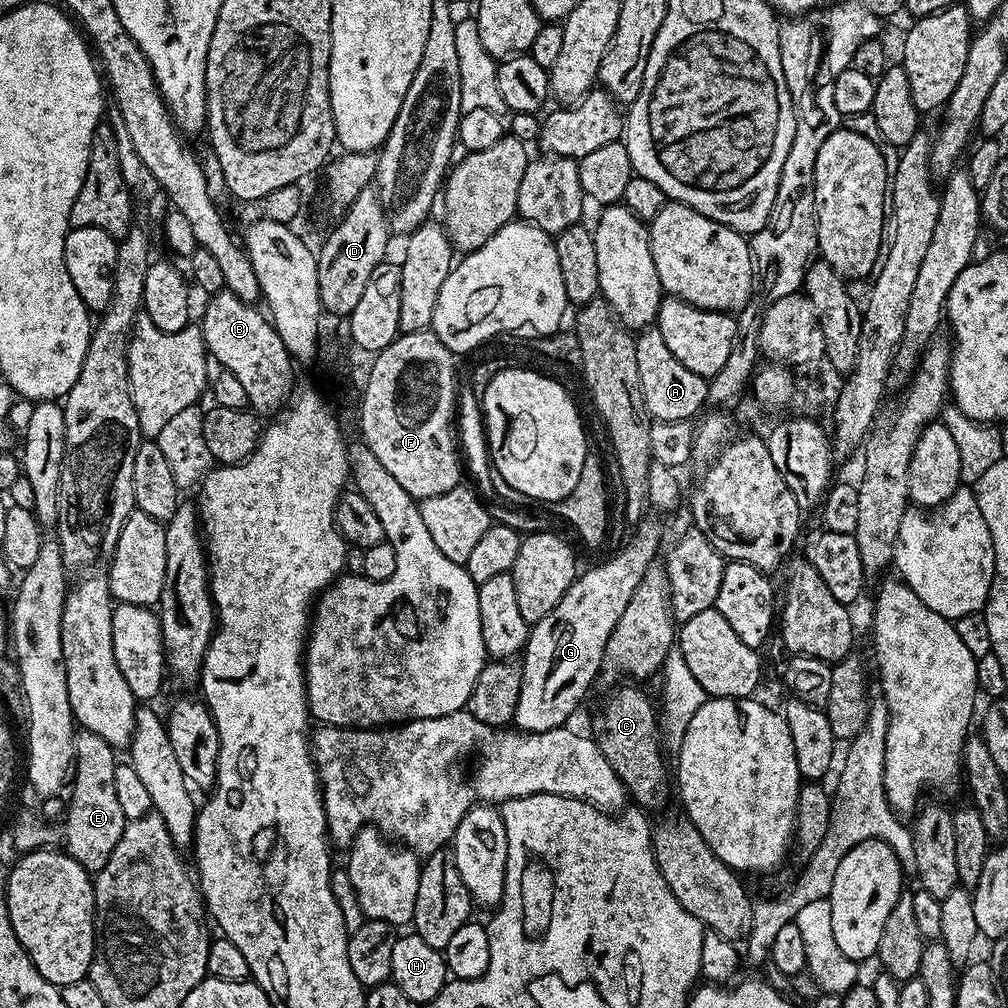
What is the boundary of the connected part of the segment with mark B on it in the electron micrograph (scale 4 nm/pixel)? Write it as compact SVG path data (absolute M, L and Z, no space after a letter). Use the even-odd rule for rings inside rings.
M227 290L215 293L204 308L204 321L198 324L204 333L204 346L213 361L220 363L223 371L234 374L246 390L248 408L261 418L272 418L293 399L292 356L282 346L276 328L256 304L242 302Z

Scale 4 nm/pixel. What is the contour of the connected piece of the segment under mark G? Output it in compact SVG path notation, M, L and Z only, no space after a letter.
M651 518L641 520L633 532L636 533L629 538L628 545L613 560L606 561L601 568L581 571L570 590L562 594L562 602L546 618L531 625L522 653L524 677L514 721L519 731L545 732L565 727L588 687L597 683L606 642L634 590L638 590L642 574L659 557L656 555L660 552L660 528Z

